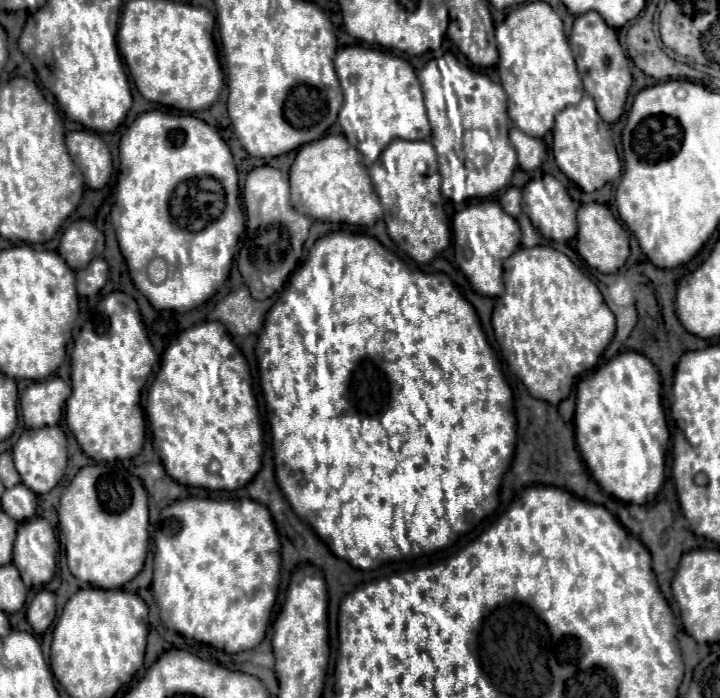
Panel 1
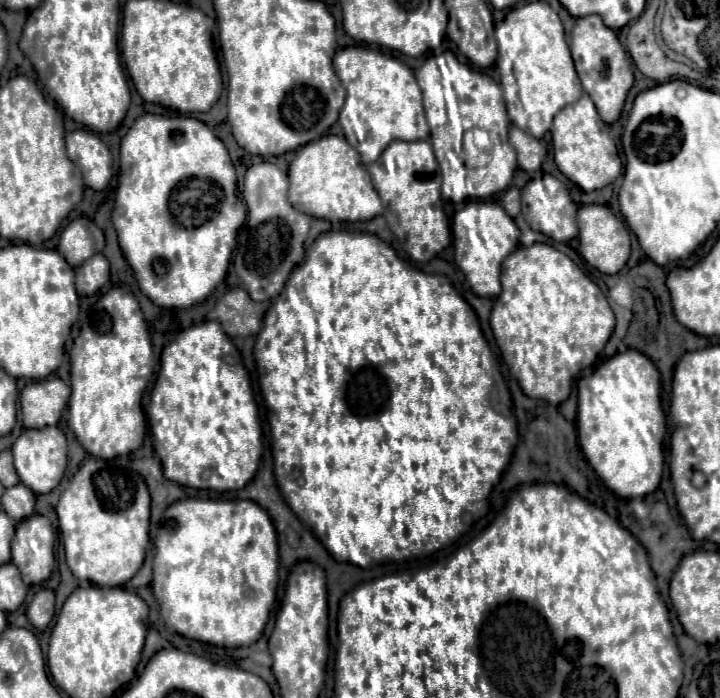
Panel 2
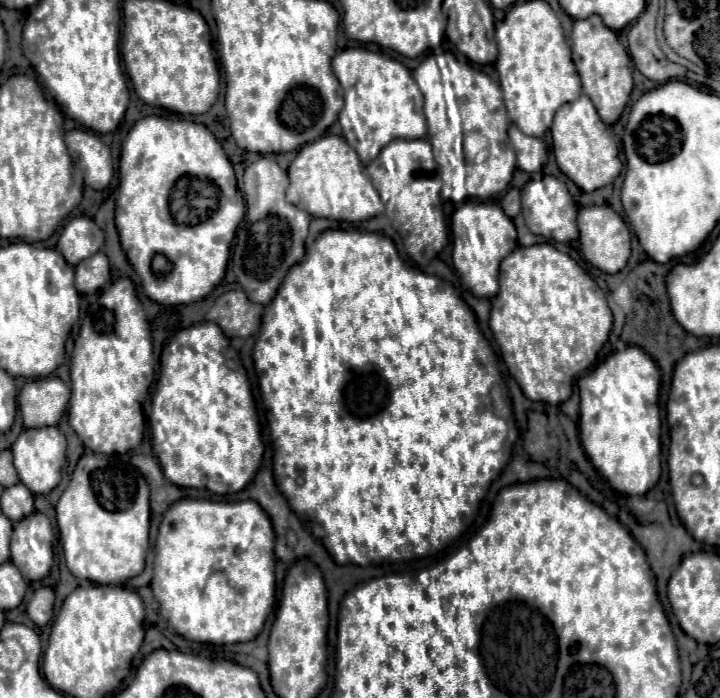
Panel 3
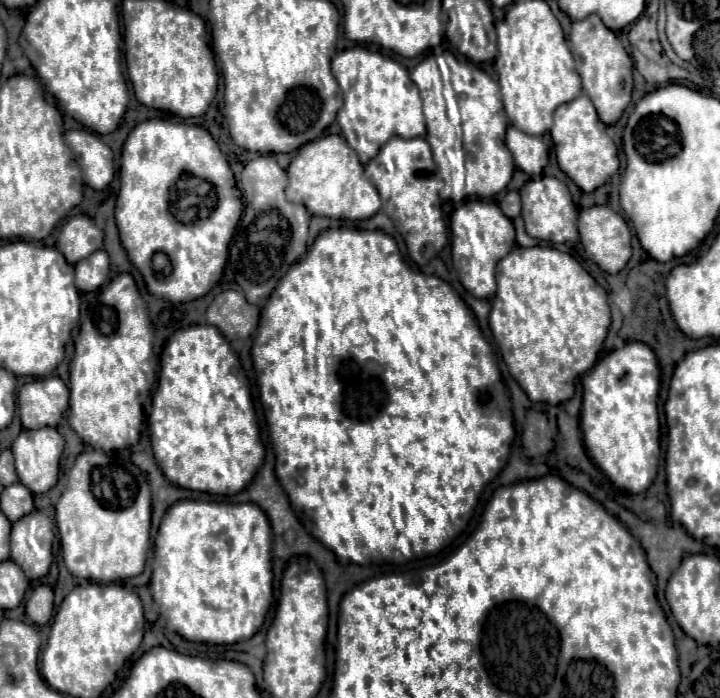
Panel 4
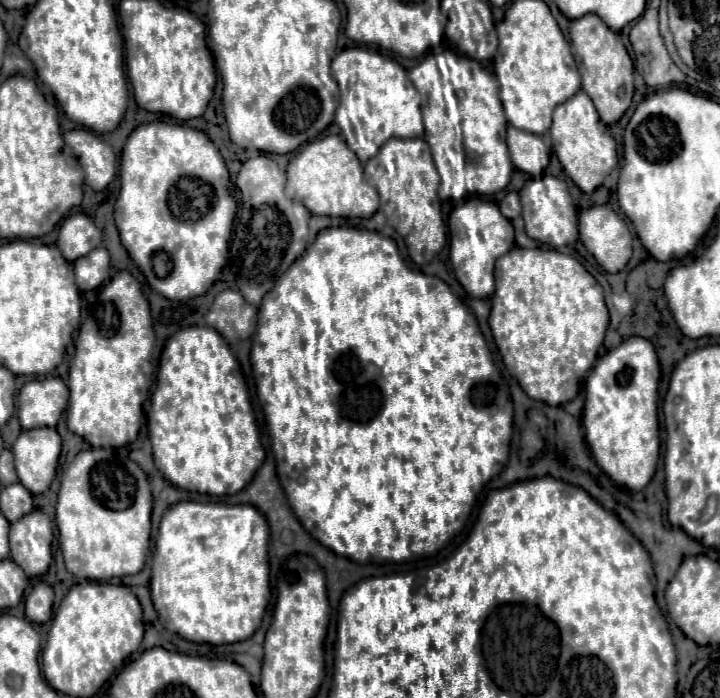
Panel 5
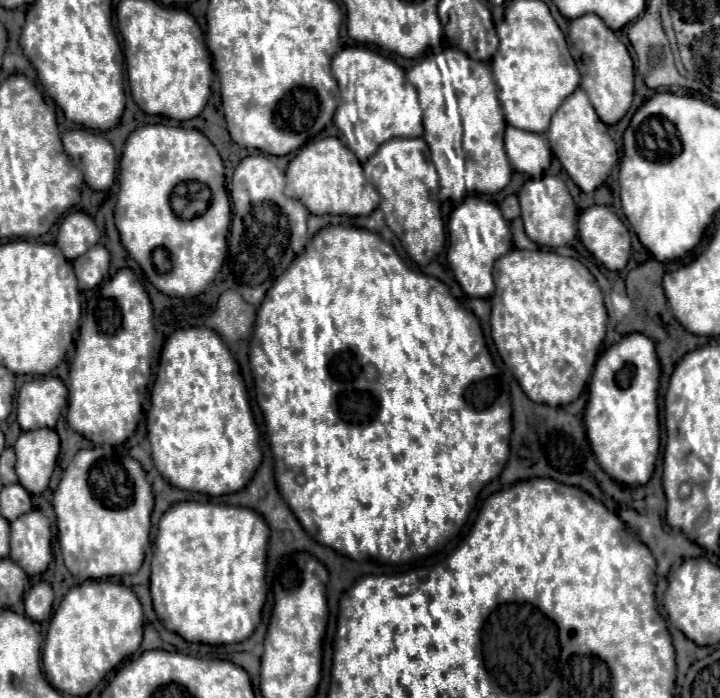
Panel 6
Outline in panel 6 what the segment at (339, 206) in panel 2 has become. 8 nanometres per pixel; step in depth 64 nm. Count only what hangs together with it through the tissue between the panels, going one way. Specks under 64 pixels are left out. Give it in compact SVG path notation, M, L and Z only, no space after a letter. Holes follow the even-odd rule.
M334 136L310 142L298 150L286 170L286 196L302 202L312 214L368 216L380 202L374 186L364 186L366 178L358 158Z

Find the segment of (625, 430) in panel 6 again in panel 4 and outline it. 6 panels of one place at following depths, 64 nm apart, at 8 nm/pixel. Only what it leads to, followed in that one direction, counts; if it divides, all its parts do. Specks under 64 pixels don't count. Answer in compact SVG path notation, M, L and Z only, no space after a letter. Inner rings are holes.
M638 340L628 342L586 372L582 376L582 386L584 400L580 426L590 458L618 488L632 494L644 492L656 478L660 458L660 370L652 348Z

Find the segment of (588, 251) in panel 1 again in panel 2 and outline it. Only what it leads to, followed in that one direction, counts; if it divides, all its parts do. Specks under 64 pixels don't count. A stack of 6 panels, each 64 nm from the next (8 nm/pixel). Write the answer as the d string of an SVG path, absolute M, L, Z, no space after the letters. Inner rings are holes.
M600 204L580 206L578 210L578 230L580 230L580 254L584 260L604 274L616 274L630 256L630 234L622 220L608 208Z

